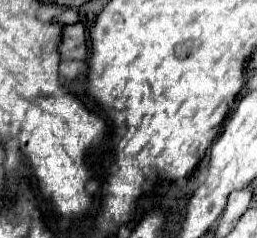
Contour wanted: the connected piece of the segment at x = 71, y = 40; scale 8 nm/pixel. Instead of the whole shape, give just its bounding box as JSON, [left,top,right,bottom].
[60,21,88,61]

